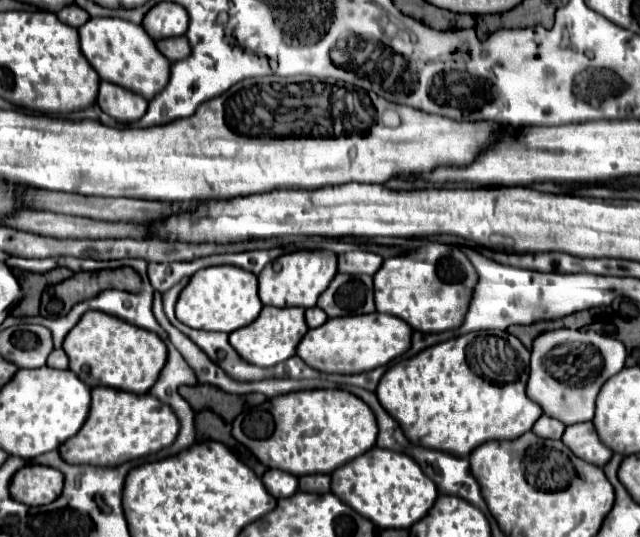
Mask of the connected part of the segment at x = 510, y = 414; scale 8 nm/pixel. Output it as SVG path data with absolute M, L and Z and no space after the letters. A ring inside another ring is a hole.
M468 335L432 345L410 359L398 361L380 379L376 395L382 407L398 421L410 443L468 457L472 449L486 441L524 435L542 415L542 409L526 395L526 373L506 385L490 383L474 375L468 367L466 345Z

